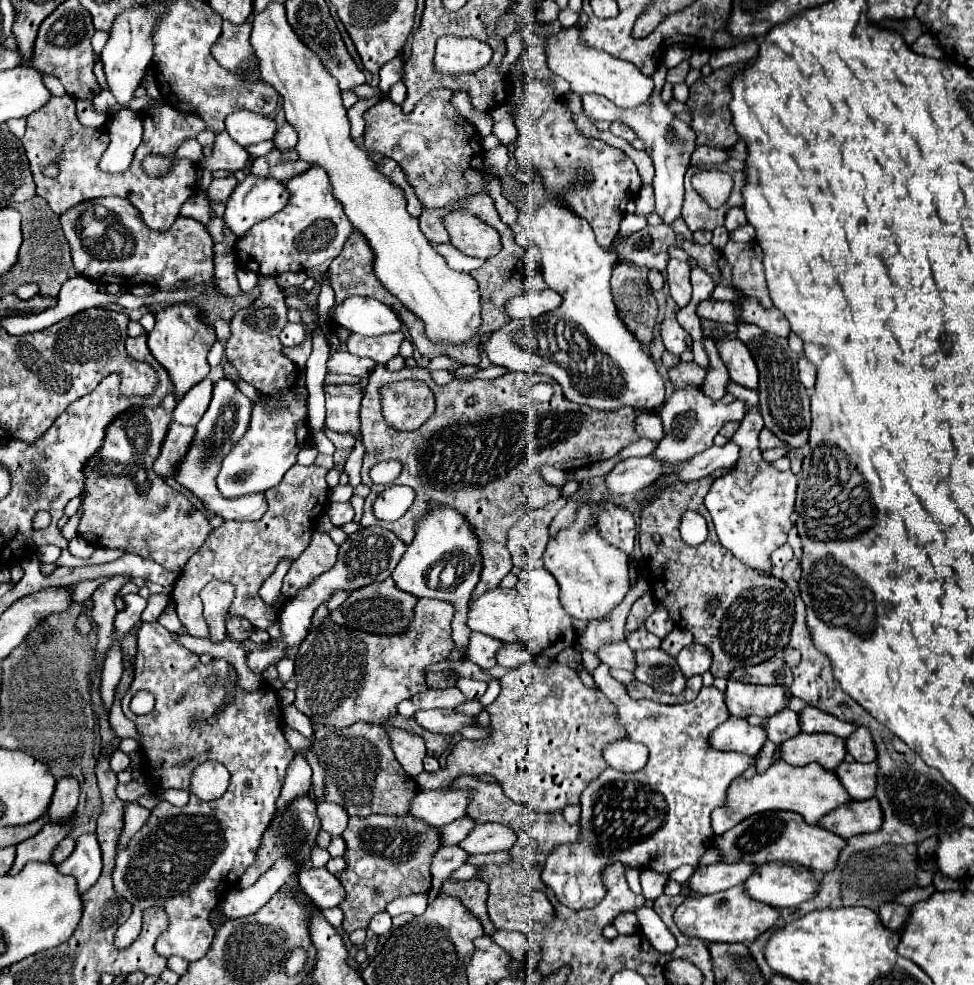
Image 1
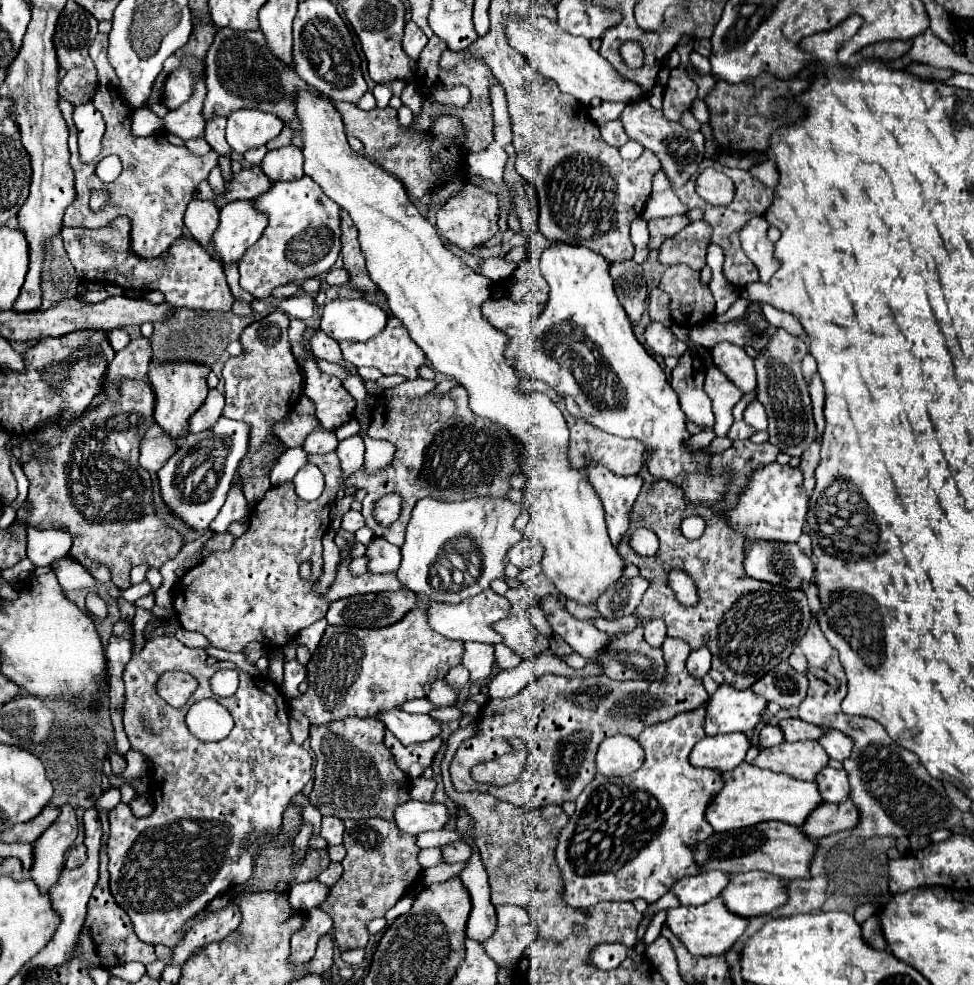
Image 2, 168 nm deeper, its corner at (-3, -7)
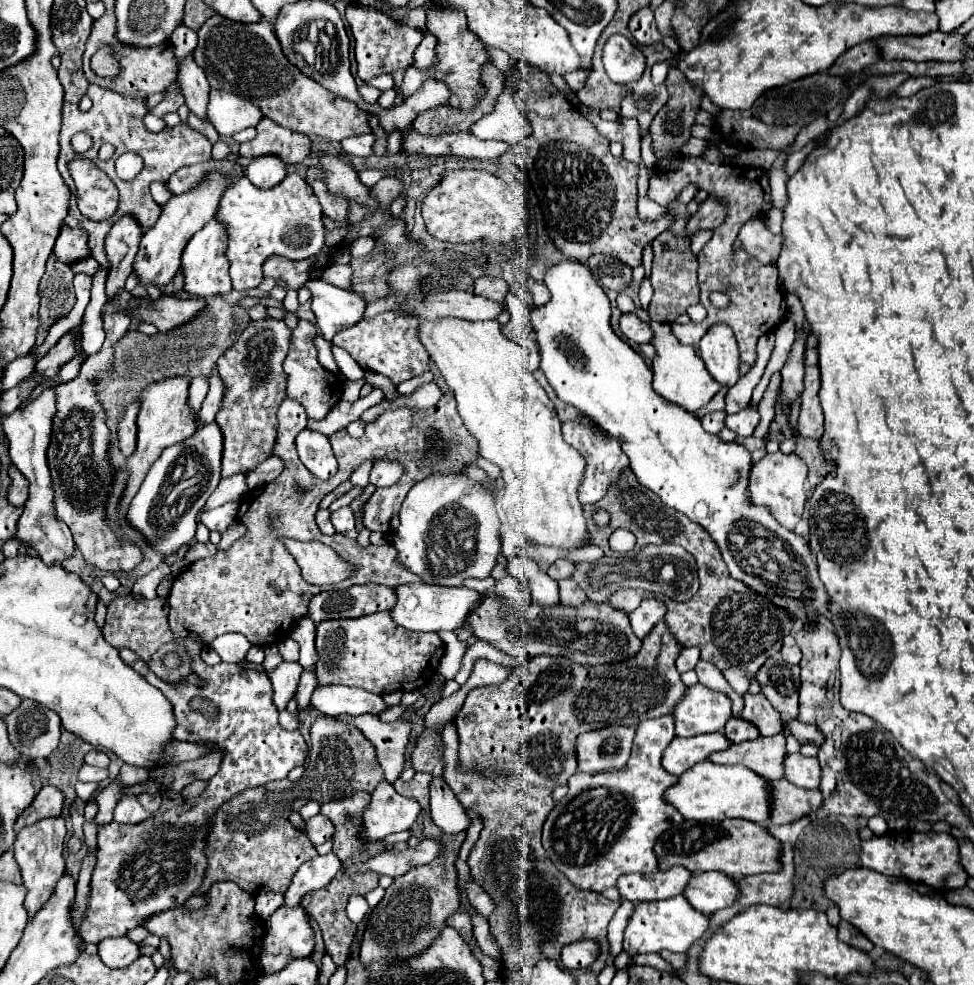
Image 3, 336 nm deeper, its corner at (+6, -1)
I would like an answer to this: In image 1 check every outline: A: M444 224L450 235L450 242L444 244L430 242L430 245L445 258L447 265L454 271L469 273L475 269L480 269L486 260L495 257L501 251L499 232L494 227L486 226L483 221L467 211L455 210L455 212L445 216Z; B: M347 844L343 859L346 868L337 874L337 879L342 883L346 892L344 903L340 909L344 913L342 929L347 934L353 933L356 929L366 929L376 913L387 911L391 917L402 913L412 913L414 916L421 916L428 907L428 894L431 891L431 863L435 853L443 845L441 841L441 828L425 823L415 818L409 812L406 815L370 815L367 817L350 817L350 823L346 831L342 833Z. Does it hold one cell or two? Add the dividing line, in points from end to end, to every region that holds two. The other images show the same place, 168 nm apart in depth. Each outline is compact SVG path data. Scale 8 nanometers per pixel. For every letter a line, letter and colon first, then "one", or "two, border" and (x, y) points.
A: two, border (449, 242), (468, 256), (485, 260)
B: two, border (427, 894), (411, 894), (394, 898), (386, 906), (386, 910)

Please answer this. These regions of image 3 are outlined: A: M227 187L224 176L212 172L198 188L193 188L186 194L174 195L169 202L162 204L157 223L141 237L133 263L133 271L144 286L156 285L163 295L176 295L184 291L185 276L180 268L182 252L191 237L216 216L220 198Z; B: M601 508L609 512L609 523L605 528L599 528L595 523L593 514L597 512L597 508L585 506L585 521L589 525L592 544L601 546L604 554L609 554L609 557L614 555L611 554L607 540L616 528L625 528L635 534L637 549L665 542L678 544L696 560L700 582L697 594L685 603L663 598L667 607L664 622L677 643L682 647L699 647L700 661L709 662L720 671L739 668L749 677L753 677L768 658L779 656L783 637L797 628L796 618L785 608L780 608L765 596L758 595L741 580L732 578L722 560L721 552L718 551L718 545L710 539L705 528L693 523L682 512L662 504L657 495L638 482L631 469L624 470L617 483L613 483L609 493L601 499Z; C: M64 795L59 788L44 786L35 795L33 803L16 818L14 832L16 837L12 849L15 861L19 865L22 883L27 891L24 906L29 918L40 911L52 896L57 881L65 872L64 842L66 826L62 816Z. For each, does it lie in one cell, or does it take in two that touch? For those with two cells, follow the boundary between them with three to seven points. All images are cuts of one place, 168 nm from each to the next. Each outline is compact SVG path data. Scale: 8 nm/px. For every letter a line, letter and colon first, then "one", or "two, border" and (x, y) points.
A: two, border (179, 266), (170, 281), (158, 287)
B: one
C: two, border (61, 815), (39, 819), (31, 825), (26, 825), (16, 833)

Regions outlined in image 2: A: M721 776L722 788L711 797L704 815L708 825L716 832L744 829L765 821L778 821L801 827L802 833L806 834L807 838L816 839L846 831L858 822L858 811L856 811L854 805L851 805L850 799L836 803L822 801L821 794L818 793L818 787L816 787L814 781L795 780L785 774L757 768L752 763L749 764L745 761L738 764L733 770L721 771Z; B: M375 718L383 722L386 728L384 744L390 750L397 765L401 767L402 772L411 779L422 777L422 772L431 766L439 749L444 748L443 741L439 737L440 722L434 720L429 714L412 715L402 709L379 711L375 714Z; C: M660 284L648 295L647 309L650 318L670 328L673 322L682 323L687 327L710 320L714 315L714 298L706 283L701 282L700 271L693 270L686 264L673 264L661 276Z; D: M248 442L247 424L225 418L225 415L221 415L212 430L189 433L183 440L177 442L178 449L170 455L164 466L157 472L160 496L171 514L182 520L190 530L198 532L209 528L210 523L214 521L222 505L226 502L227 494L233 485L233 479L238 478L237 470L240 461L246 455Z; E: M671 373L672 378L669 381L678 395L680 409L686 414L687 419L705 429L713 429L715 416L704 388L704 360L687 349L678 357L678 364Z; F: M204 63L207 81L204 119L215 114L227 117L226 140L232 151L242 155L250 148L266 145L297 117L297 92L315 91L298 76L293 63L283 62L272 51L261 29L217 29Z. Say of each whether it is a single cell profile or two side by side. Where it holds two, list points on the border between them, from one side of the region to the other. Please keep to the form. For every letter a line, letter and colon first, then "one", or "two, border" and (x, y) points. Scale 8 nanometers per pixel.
A: two, border (823, 801), (807, 815), (801, 826)
B: two, border (386, 729), (404, 744), (416, 741), (421, 742), (435, 735), (438, 736)
C: two, border (656, 287), (669, 298), (669, 314), (674, 321)
D: one
E: one
F: two, border (227, 117), (227, 114), (232, 109), (253, 107), (274, 113), (285, 124)

